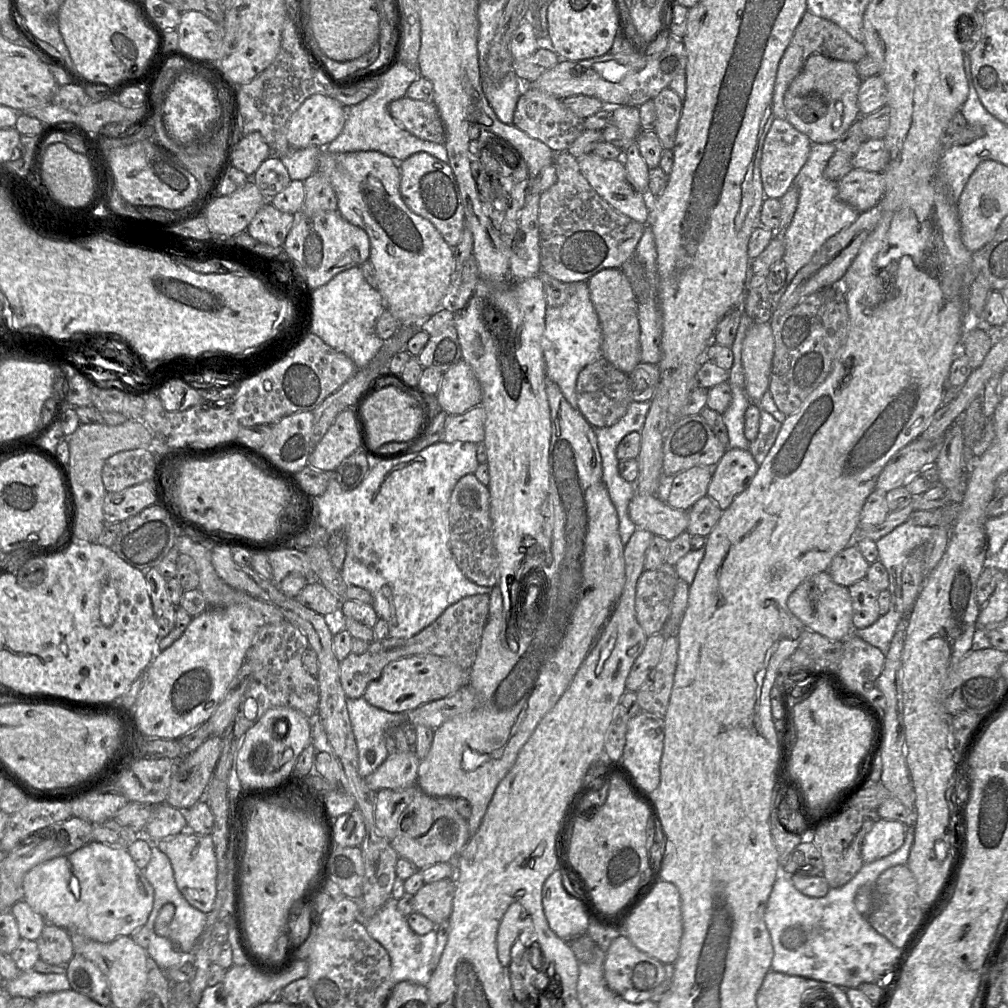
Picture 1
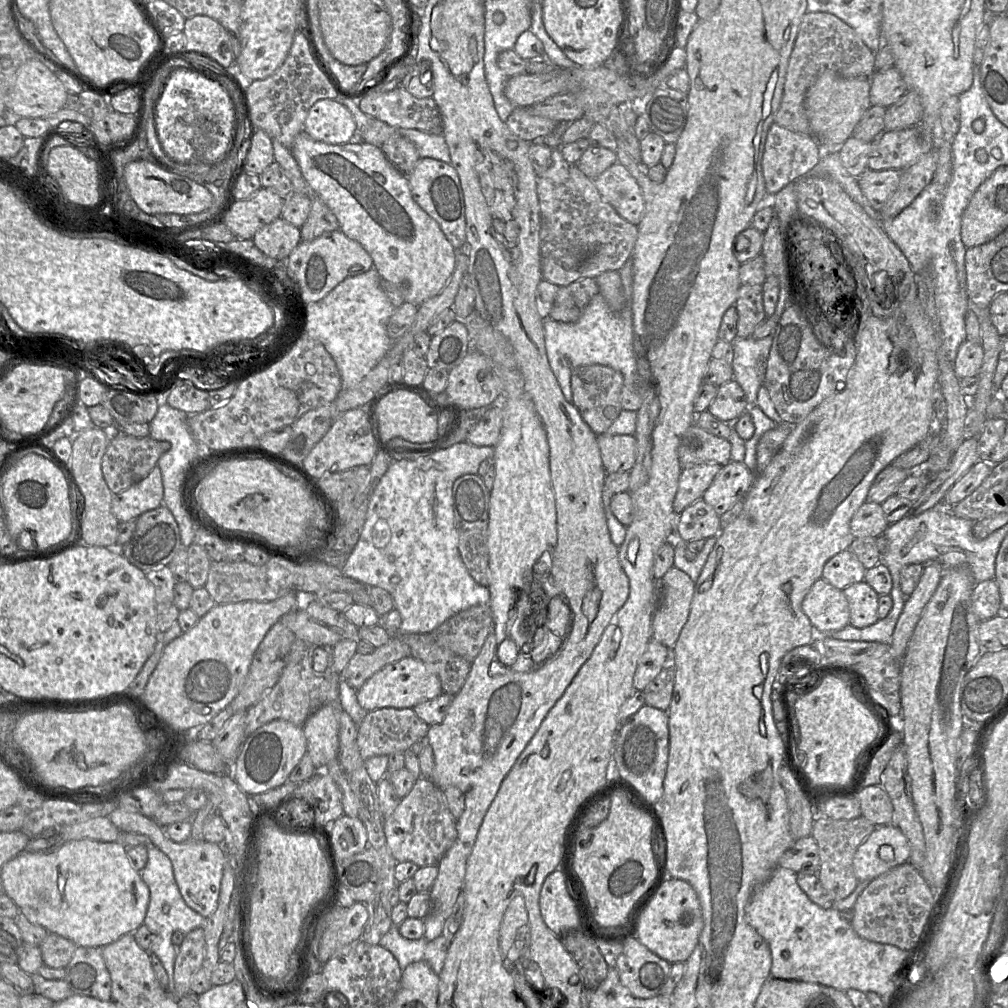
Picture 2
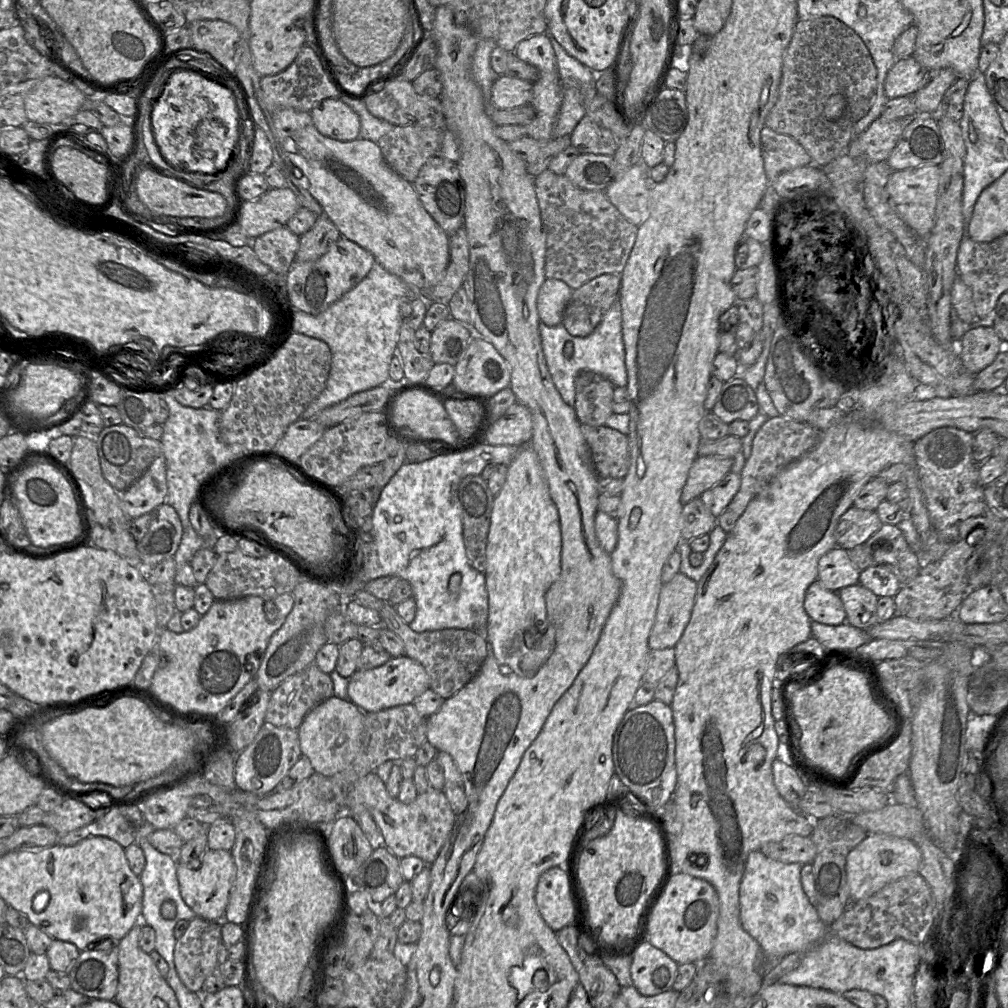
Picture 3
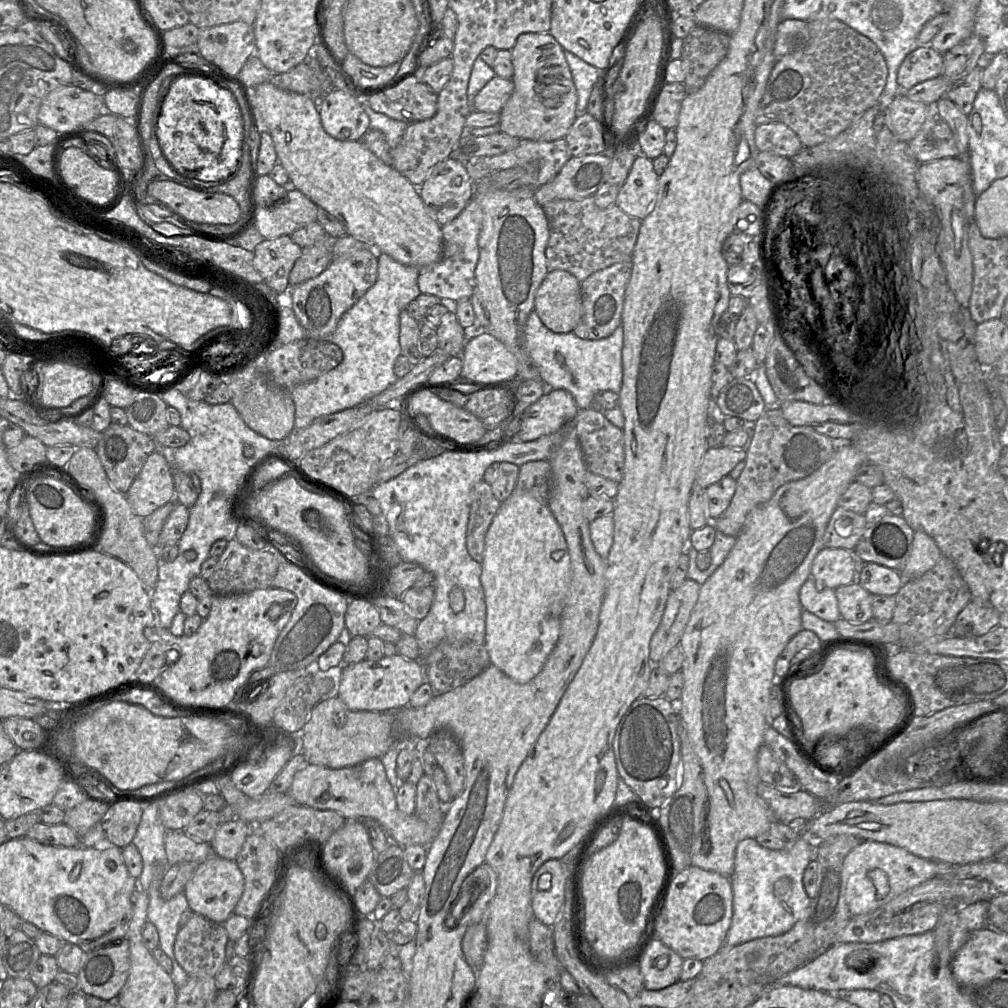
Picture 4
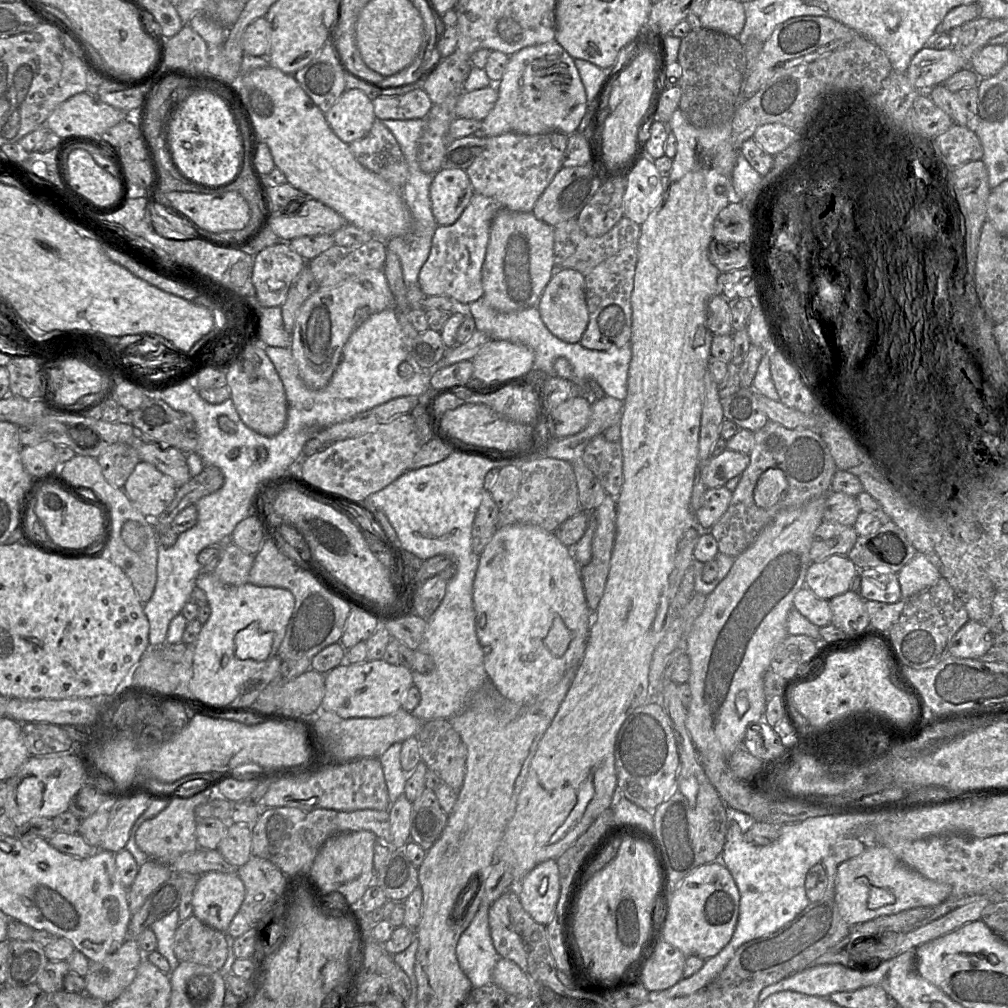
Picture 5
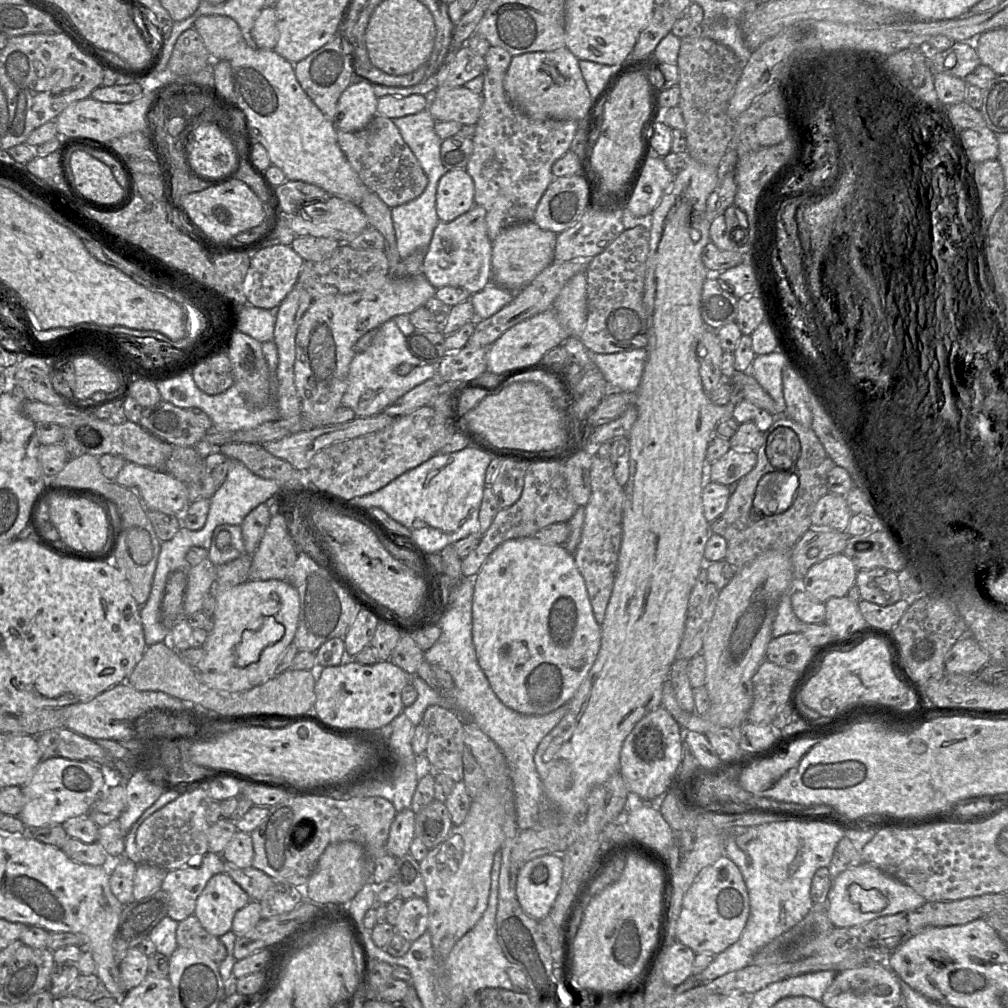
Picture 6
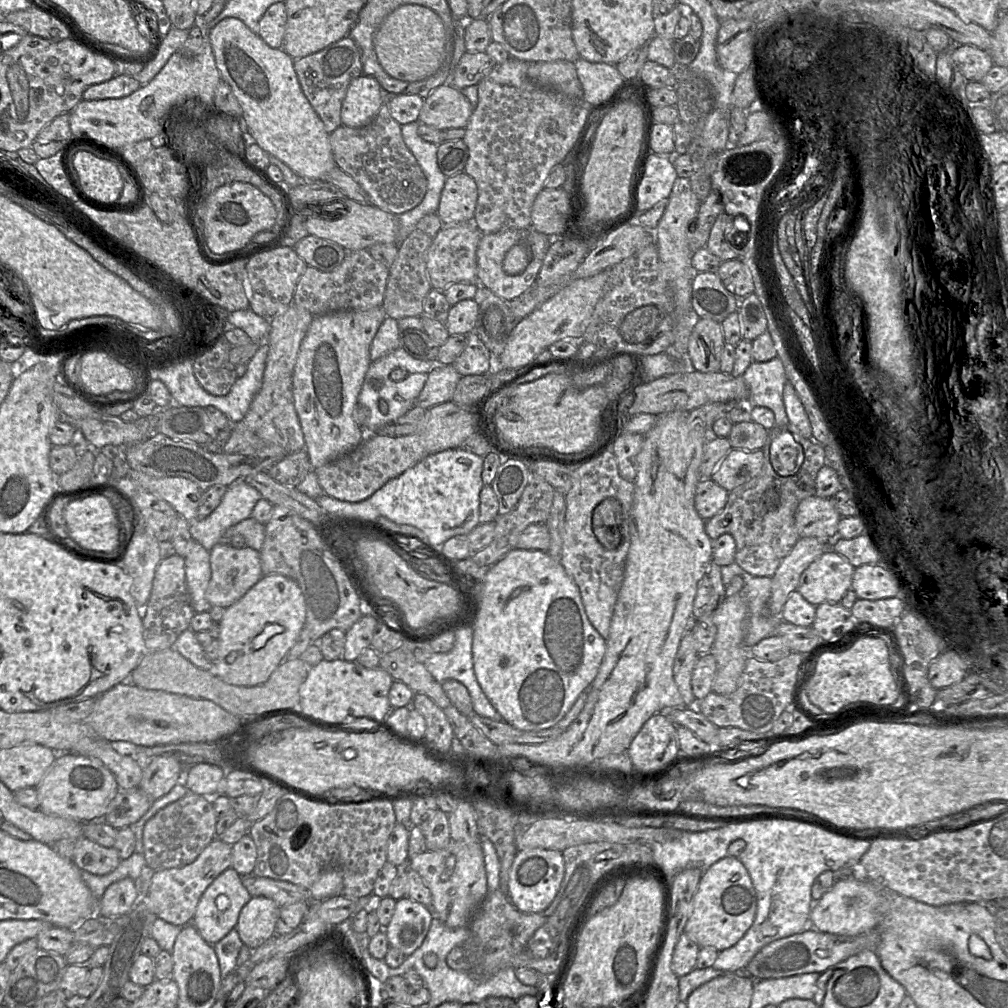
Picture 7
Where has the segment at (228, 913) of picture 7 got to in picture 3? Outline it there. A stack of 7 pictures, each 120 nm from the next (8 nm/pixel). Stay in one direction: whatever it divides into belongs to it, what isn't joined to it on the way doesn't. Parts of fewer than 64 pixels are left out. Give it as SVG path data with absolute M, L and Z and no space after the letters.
M207 849L201 856L198 869L176 862L180 894L184 902L205 920L222 920L225 917L230 890L235 881L235 863L230 851Z

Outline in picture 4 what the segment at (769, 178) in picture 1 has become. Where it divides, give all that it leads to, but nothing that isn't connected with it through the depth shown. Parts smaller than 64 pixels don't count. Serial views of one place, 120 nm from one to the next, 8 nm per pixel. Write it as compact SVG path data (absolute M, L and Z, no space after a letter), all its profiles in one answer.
M783 123L760 125L755 130L755 145L760 152L791 158L803 145L798 136Z

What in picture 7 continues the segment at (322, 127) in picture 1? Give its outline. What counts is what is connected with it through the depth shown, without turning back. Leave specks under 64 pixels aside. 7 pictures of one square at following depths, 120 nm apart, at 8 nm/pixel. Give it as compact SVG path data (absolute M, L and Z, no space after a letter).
M370 76L354 79L346 91L341 107L341 123L361 128L371 122L385 103L385 92L379 82Z

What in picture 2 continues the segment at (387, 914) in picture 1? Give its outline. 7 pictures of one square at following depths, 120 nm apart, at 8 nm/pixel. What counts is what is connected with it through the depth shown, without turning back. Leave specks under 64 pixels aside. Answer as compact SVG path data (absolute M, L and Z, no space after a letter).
M393 924L381 938L379 945L393 954L402 971L413 962L424 961L439 975L444 966L450 943L443 935L433 940L427 940L424 937L409 940L400 934L398 925Z

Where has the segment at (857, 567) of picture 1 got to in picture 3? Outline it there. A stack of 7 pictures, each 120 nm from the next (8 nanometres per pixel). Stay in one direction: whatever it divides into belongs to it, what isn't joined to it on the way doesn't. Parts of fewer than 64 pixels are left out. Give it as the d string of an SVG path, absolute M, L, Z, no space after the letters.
M834 547L818 560L817 580L827 590L840 591L842 588L859 583L860 571L853 564L849 551Z

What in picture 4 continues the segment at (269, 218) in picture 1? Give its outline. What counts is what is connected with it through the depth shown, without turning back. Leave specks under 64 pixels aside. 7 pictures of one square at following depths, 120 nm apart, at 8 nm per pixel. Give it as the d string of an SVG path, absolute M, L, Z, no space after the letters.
M290 236L265 239L257 245L254 252L254 267L264 282L277 294L285 294L292 286L290 272L302 254L302 248Z

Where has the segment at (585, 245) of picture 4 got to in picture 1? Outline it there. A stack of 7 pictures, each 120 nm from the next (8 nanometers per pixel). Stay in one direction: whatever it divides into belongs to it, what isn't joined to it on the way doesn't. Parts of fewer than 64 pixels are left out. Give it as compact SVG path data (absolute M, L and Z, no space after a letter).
M567 151L555 152L556 182L540 194L538 225L541 270L564 282L587 282L605 268L620 269L622 264L635 256L637 244L644 231L644 224L618 212L591 187L581 174L577 159Z

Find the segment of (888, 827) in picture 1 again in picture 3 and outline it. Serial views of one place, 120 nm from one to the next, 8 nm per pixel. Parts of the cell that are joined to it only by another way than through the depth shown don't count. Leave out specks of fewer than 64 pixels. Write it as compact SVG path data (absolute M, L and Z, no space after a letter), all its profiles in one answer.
M868 833L847 856L846 875L851 901L869 898L886 885L909 875L919 874L922 854L909 839L881 833Z

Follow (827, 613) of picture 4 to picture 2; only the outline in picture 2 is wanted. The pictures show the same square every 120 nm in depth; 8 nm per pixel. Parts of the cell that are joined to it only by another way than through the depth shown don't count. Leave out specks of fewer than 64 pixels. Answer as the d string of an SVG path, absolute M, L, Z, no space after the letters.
M823 578L818 579L804 597L802 610L817 636L833 633L850 624L849 604L843 590Z

